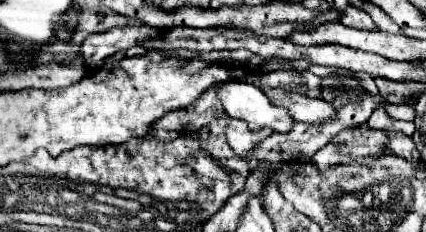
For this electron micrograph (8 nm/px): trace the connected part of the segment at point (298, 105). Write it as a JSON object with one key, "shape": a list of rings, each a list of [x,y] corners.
{"shape":[[[266,87],[262,91],[264,95],[268,95],[270,103],[276,103],[276,107],[284,107],[288,115],[292,115],[294,121],[322,125],[334,117],[334,107],[322,99],[312,99],[308,95],[288,91],[288,89],[268,89]]]}

